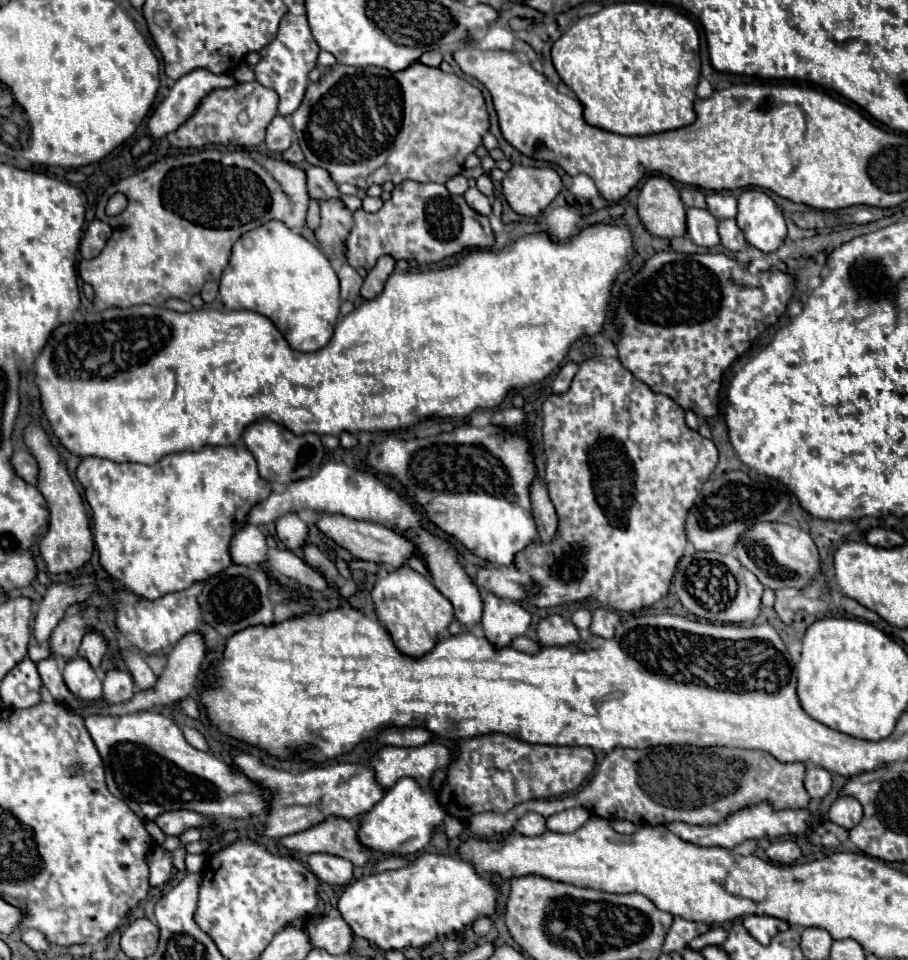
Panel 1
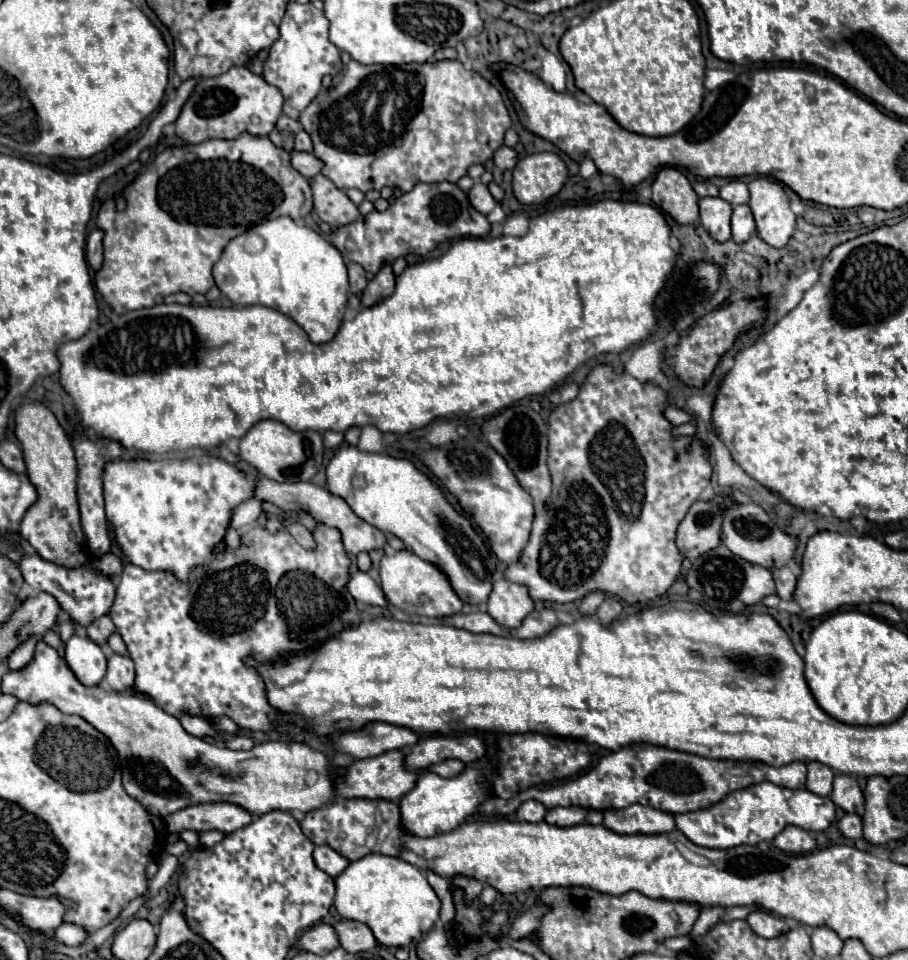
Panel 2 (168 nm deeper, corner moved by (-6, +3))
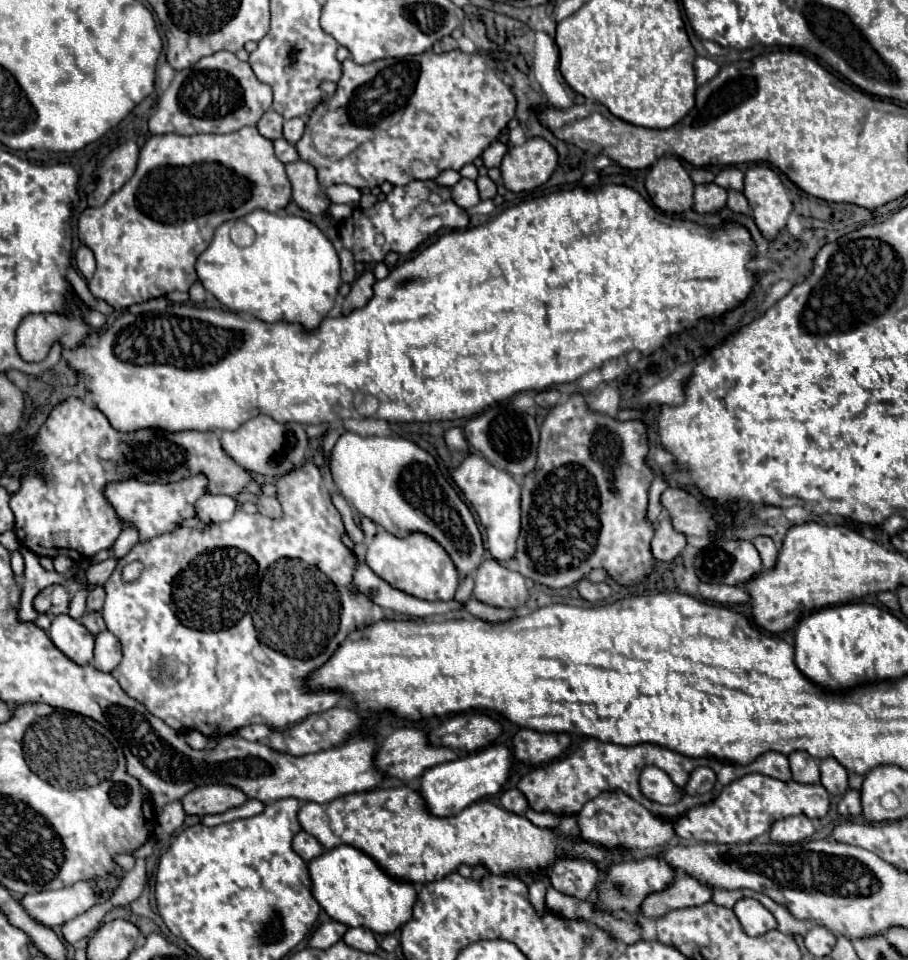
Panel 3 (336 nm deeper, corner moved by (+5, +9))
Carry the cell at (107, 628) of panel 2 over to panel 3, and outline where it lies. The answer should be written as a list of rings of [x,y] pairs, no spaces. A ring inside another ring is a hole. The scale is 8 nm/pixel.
[[[93,586],[89,590],[89,596],[87,596],[87,610],[101,610],[103,608],[103,600],[105,600],[105,590],[103,586]]]

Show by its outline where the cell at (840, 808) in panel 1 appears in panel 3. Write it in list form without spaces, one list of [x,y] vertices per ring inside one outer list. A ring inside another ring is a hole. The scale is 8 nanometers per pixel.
[[[823,758],[821,764],[821,784],[829,794],[845,794],[847,792],[847,770],[835,758]]]

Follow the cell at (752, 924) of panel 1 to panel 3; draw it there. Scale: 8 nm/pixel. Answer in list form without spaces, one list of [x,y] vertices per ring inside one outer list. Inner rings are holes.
[[[741,898],[733,906],[733,912],[749,936],[761,936],[761,934],[777,928],[773,914],[755,898]]]

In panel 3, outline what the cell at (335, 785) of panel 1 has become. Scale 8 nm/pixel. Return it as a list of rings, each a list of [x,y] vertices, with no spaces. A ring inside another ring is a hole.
[[[399,728],[395,730],[391,736],[381,740],[379,752],[375,756],[375,766],[379,770],[383,770],[387,776],[409,782],[413,778],[419,778],[427,768],[433,768],[437,764],[449,762],[449,760],[457,760],[457,752],[453,748],[447,746],[433,746],[427,738],[427,732],[421,728]]]

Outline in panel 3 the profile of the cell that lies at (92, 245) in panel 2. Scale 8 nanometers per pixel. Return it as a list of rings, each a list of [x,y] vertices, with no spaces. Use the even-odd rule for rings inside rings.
[[[79,246],[79,250],[75,252],[75,264],[77,264],[79,272],[81,272],[87,280],[93,276],[93,272],[95,272],[95,256],[93,256],[93,252],[91,252],[89,248]]]

